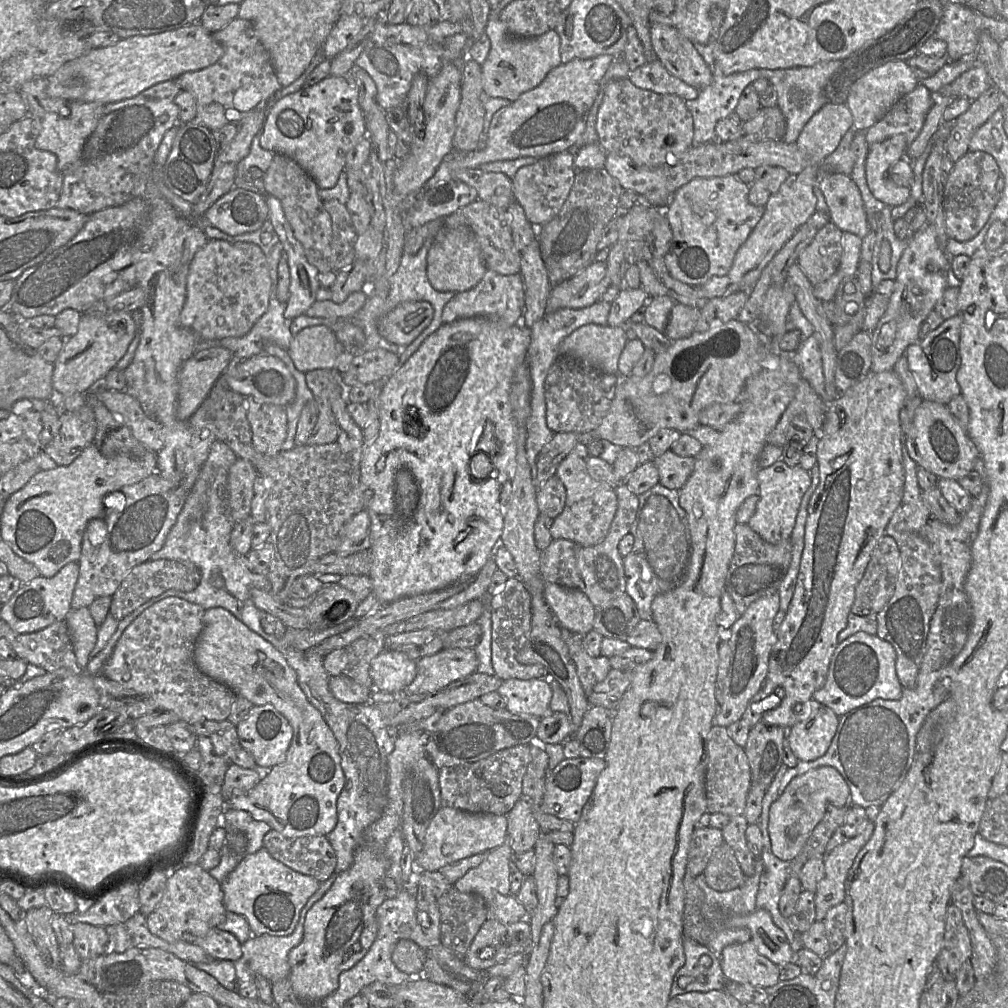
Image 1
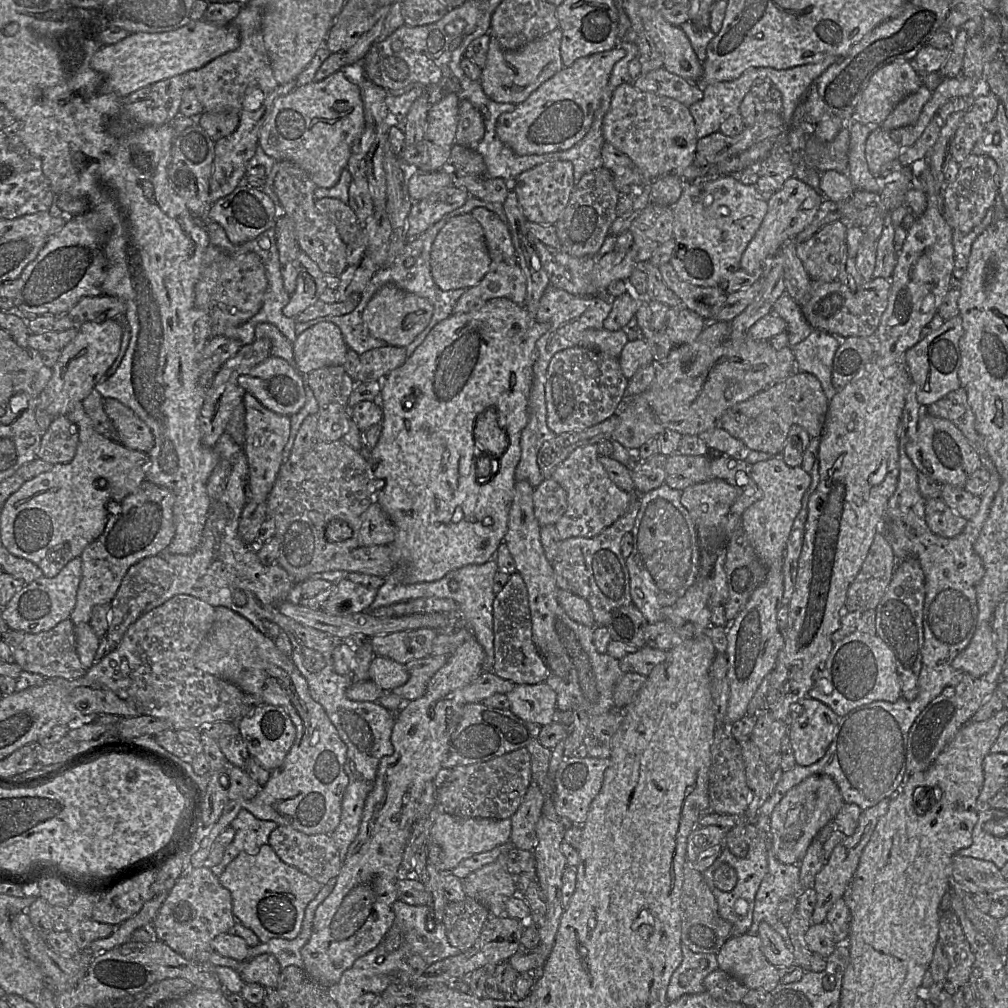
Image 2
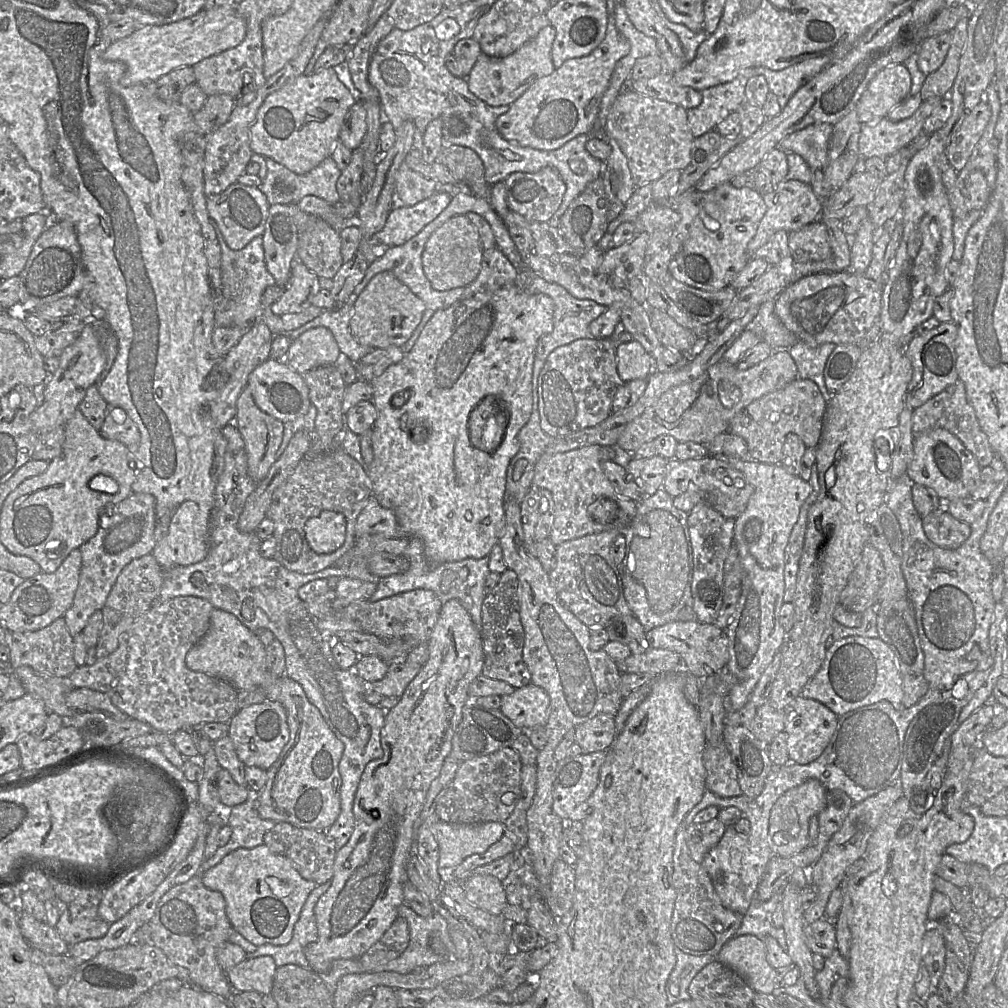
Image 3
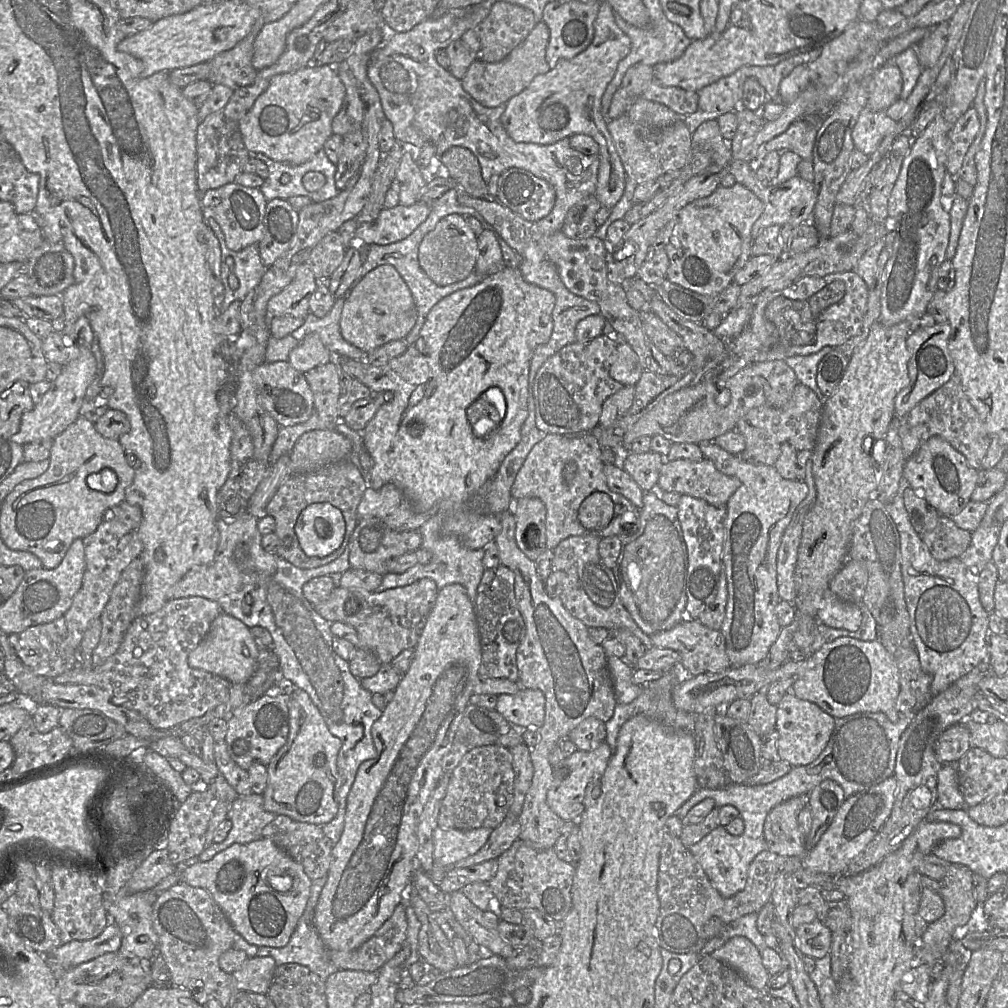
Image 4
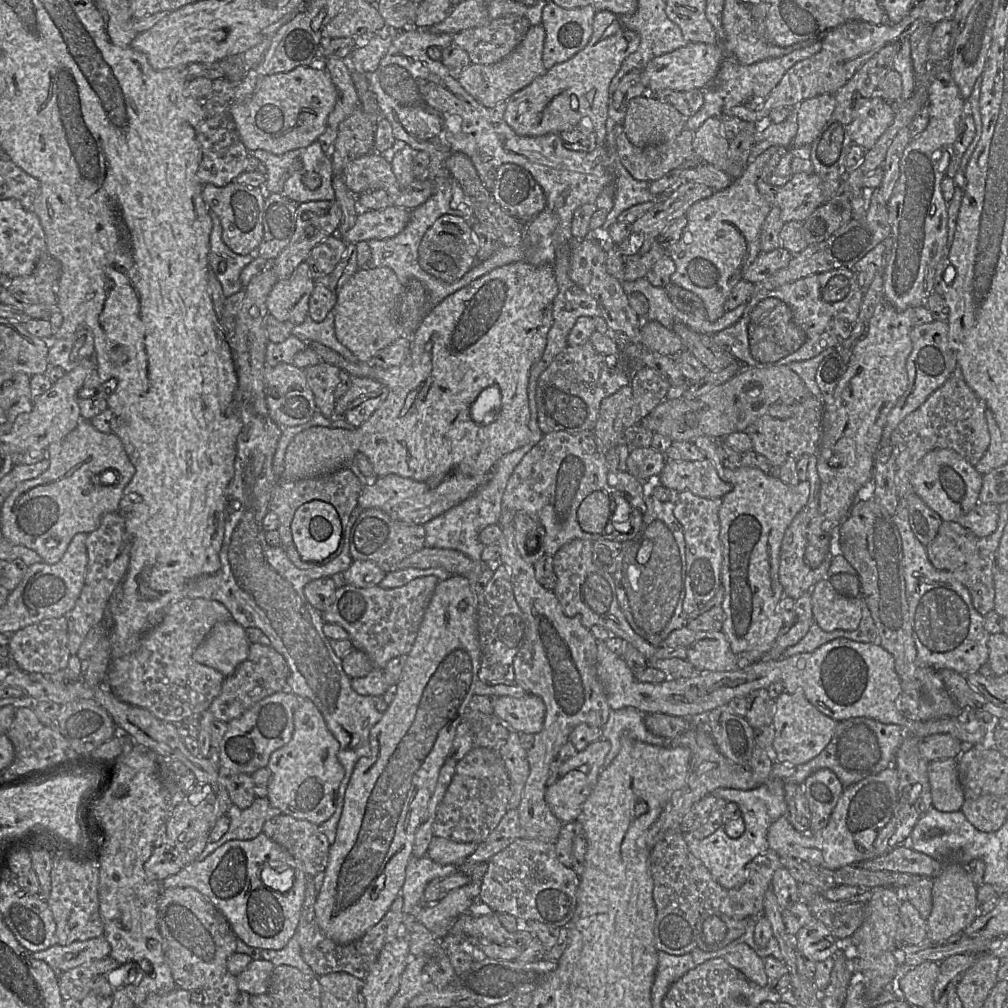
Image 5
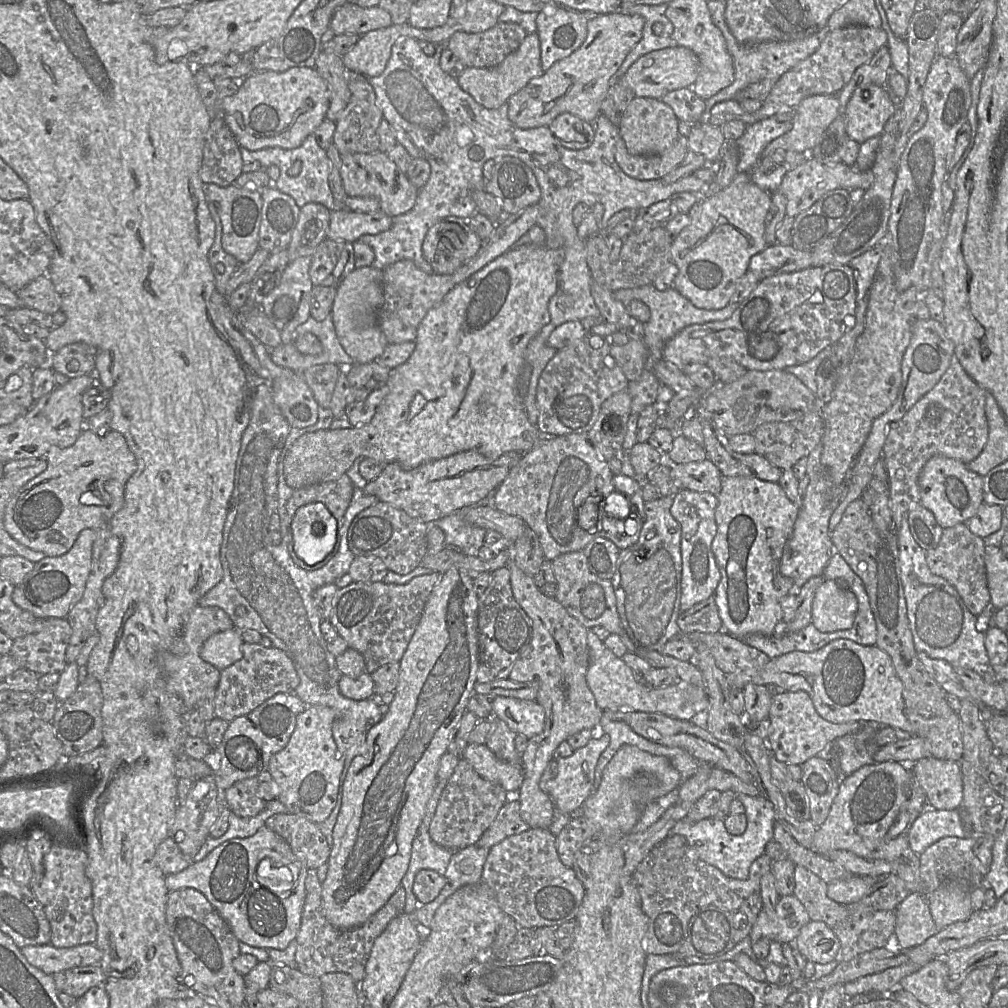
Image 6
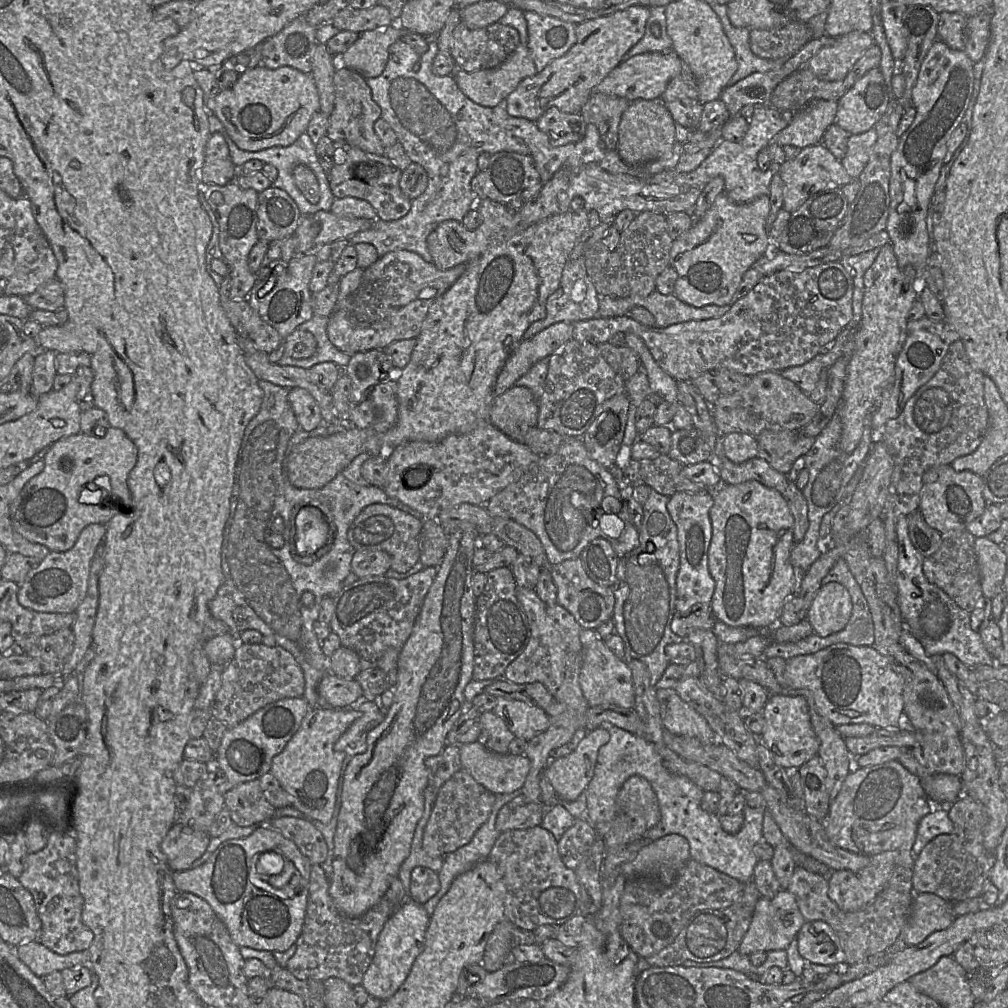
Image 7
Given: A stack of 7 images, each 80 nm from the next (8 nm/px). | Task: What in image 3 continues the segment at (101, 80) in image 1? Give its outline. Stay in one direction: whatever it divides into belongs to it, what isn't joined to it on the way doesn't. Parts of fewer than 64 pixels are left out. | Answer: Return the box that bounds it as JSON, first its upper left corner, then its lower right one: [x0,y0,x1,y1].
[103,6,246,86]

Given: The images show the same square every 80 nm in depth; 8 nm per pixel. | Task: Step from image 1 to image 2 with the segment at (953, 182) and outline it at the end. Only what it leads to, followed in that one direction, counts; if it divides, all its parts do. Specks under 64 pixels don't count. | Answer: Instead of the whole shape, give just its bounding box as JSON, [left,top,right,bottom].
[941,154,999,233]

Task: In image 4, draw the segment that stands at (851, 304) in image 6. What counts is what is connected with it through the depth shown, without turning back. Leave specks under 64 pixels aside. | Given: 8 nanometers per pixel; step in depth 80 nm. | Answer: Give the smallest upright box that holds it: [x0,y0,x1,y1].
[723,271,869,363]

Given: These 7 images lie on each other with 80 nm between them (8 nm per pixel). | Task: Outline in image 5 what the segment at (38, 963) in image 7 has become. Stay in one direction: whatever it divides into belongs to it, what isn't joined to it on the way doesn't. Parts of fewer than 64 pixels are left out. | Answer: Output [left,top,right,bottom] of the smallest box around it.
[32,935,111,973]

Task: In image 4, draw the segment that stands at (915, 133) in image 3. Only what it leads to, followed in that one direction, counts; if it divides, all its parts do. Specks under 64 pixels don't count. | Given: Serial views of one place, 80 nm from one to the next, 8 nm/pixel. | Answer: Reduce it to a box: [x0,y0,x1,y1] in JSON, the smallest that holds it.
[851,107,896,155]

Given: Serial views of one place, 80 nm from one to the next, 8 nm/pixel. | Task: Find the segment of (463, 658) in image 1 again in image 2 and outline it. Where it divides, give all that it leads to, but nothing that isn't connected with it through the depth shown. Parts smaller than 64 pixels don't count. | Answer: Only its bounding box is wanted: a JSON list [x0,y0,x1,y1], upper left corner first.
[387,655,450,701]

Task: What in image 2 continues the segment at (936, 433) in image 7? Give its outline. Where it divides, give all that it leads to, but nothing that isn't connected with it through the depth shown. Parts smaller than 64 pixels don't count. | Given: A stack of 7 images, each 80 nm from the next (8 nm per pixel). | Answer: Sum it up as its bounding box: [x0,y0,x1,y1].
[923,387,989,461]

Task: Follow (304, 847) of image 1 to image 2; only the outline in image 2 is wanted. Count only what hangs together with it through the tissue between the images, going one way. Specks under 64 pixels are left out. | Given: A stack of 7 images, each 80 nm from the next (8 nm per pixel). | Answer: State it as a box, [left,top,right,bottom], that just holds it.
[264,825,339,885]

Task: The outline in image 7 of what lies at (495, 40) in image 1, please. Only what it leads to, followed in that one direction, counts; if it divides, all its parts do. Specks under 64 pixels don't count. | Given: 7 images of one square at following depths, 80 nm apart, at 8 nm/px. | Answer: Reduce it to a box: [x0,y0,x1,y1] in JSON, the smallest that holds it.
[453,43,537,107]

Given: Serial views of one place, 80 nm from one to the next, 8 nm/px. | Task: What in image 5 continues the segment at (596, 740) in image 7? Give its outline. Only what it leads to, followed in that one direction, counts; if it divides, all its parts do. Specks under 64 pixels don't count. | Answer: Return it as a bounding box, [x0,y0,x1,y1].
[545,737,611,822]

